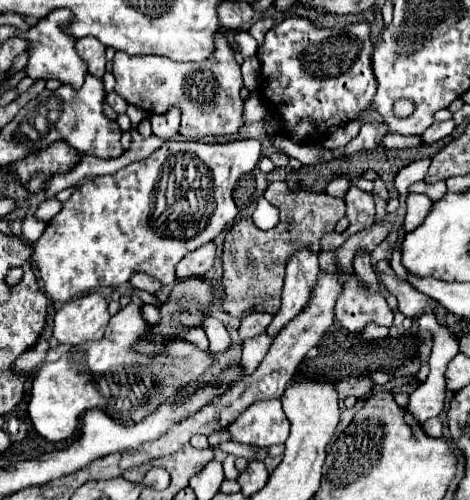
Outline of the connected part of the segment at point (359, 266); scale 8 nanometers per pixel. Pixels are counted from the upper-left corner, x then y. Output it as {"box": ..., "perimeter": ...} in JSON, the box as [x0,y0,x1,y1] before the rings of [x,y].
{"box":[352,252,378,290],"perimeter":[[[358,252],[352,260],[354,264],[354,272],[356,276],[370,288],[370,290],[378,290],[378,276],[370,264],[370,254],[368,252]]]}

